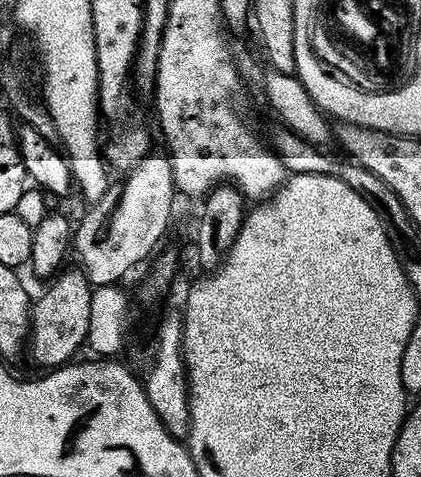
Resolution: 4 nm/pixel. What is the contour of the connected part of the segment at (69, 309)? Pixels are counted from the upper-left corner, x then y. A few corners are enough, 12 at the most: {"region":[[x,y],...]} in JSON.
{"region":[[64,268],[30,312],[30,355],[58,368],[86,344],[93,285]]}

